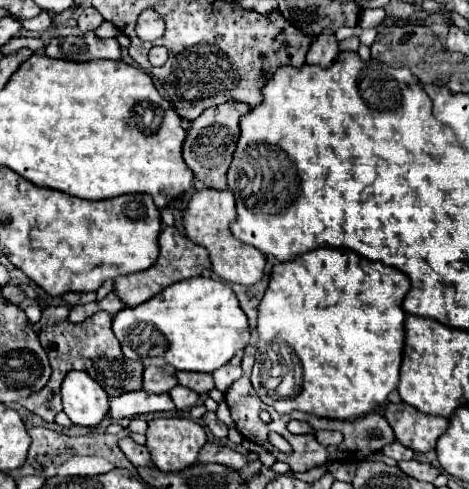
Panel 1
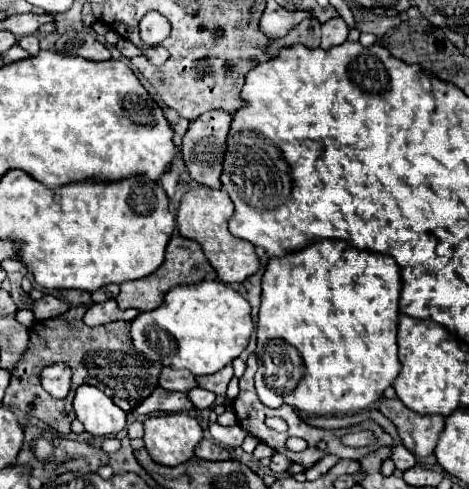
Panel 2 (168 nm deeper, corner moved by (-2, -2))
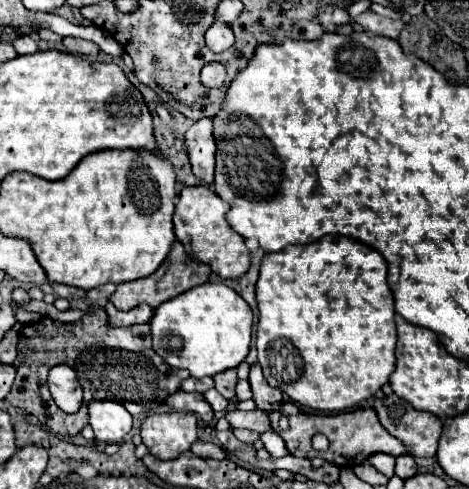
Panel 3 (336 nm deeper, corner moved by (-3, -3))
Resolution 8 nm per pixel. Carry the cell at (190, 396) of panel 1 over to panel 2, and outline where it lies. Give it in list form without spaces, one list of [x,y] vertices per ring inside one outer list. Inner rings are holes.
[[[196,387],[192,389],[192,392],[188,392],[190,400],[194,402],[196,408],[210,408],[214,402],[216,402],[216,394],[214,392],[208,392],[208,390]]]

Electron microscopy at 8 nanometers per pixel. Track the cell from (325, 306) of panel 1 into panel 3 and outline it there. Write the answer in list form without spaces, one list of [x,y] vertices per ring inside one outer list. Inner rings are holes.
[[[327,235],[297,249],[267,253],[257,281],[257,351],[267,383],[299,407],[315,411],[345,411],[375,397],[395,371],[395,309],[387,281],[385,257],[343,235]]]

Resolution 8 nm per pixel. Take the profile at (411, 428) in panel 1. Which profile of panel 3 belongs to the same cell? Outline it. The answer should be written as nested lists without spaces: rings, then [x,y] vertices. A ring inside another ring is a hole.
[[[397,395],[375,399],[381,425],[397,437],[413,457],[435,457],[443,423],[437,415],[417,411]]]

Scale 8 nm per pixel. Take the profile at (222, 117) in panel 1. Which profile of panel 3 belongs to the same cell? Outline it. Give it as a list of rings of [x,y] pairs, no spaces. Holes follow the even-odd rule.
[[[211,117],[197,121],[183,137],[193,175],[207,185],[213,185],[213,169],[215,169],[215,137],[213,137],[213,125]]]

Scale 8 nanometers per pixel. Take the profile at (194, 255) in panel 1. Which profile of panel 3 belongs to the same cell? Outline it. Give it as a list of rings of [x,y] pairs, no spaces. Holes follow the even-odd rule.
[[[175,241],[169,255],[167,255],[167,259],[163,261],[163,265],[153,275],[117,285],[117,291],[111,295],[111,303],[121,311],[129,311],[129,309],[133,309],[133,307],[137,307],[141,303],[147,303],[147,305],[151,305],[155,309],[163,301],[173,299],[175,295],[179,295],[179,293],[183,293],[187,289],[193,289],[197,285],[207,283],[209,275],[211,275],[211,267],[207,263],[201,263],[201,261],[195,261],[193,257],[189,257],[183,243]]]

